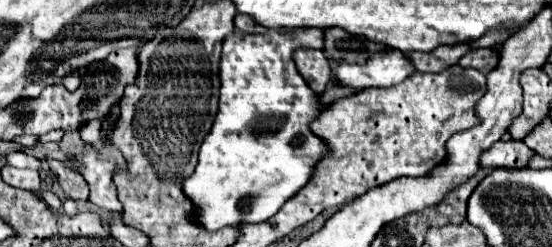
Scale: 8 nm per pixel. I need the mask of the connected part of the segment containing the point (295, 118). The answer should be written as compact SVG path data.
M234 31L224 39L218 69L218 113L210 133L204 137L200 161L194 173L182 183L184 195L188 195L196 207L194 221L204 229L218 231L226 225L244 221L260 223L270 219L292 195L296 195L296 191L308 183L314 165L328 151L328 147L308 129L308 125L318 117L316 105L320 97L304 83L304 77L298 73L292 61L292 51L298 47L324 49L324 31L268 31L264 35Z

